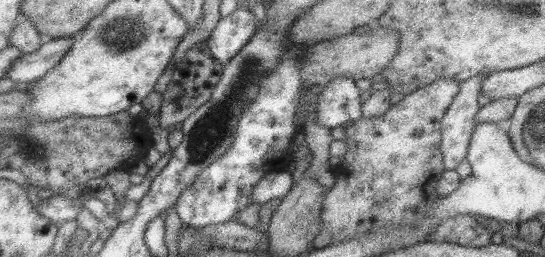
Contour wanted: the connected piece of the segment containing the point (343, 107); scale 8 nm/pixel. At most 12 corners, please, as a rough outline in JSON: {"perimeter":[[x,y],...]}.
{"perimeter":[[336,75],[316,98],[316,123],[361,117],[358,88]]}

